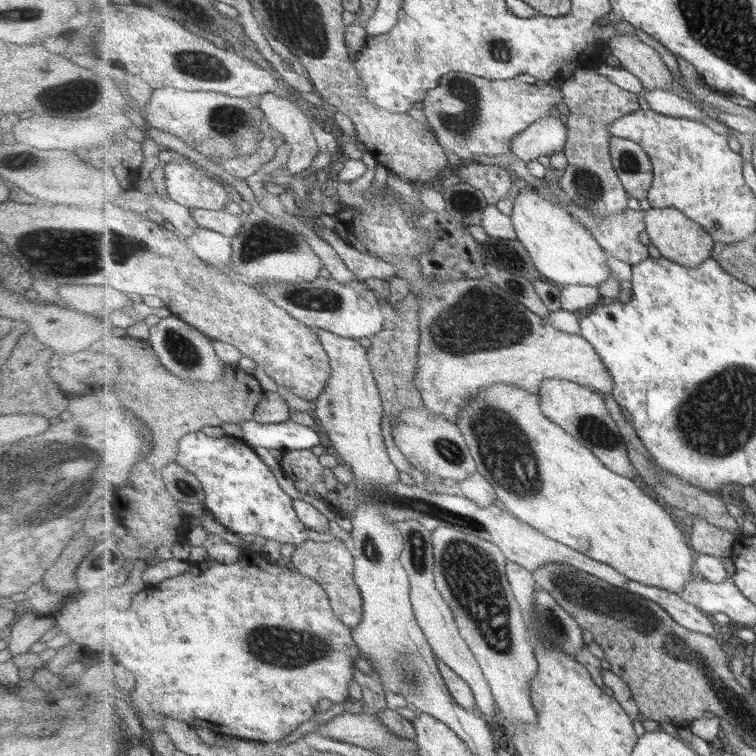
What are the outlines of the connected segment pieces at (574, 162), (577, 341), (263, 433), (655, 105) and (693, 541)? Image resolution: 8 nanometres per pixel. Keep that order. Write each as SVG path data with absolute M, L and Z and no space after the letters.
M583 64L577 67L571 78L562 79L559 87L568 109L565 123L569 134L564 152L569 166L557 182L573 202L598 220L604 220L611 214L620 214L629 206L630 194L626 192L612 163L610 142L614 136L609 131L609 124L639 110L639 96L633 91L623 90L608 76Z
M386 257L383 259L397 267L397 276L401 279L407 279L409 285L411 285L411 294L417 295L417 301L419 301L419 309L421 312L417 314L418 319L418 330L421 334L421 340L419 340L419 350L418 350L418 361L417 361L417 375L415 375L415 386L417 390L421 392L425 406L429 410L433 410L435 414L441 414L443 418L447 418L449 422L457 424L459 422L459 412L461 408L471 402L471 398L475 398L479 394L479 390L487 388L487 386L493 386L493 384L511 384L511 386L521 386L533 394L539 395L541 392L541 383L547 379L551 378L561 378L569 379L571 382L580 383L581 386L585 385L591 389L605 395L613 395L613 387L615 387L615 382L611 372L607 370L603 358L595 350L593 346L586 338L583 338L581 334L569 334L565 331L557 330L553 328L551 324L540 318L537 314L534 314L532 310L529 310L524 304L521 304L515 297L511 296L508 292L505 292L501 287L497 286L497 283L491 282L491 278L467 278L467 280L453 280L453 282L441 282L441 284L433 284L433 282L427 282L423 278L423 266L419 259L414 259L411 261L405 261L399 259L398 257Z
M253 418L249 421L243 421L239 425L242 427L242 432L244 433L243 441L253 448L262 446L269 450L275 448L286 452L292 450L311 450L311 448L315 448L315 446L321 444L321 438L319 438L319 434L317 434L313 426L304 426L291 420L283 422L283 424L261 424L261 422L257 422Z
M663 89L646 91L644 97L650 105L650 108L658 113L672 117L693 118L693 120L705 122L705 124L713 128L717 134L729 138L733 137L729 126L727 127L725 123L721 123L721 121L717 121L717 119L705 115L705 112L703 110L701 111L693 101L681 98L678 94L675 94L674 91L666 91Z
M693 515L691 520L690 546L696 554L703 553L724 557L733 552L734 542L738 537L726 529L711 524L703 516Z

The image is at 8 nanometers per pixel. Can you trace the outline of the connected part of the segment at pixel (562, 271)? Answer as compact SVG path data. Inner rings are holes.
M524 191L512 201L513 213L510 216L517 231L517 241L521 242L523 248L527 250L533 260L533 265L541 275L561 288L567 285L599 286L611 278L611 267L607 263L604 248L600 246L587 227L583 227L579 221L575 222L564 209L532 191Z

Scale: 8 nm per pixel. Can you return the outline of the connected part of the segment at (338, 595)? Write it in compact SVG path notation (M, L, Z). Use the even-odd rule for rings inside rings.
M335 538L327 542L307 539L292 553L291 561L295 570L323 585L323 589L332 600L337 617L349 628L357 629L363 621L364 602L356 581L356 567L350 544Z

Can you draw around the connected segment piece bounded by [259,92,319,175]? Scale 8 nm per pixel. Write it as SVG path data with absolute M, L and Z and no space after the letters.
M274 92L262 95L259 106L265 112L272 128L284 137L285 147L291 150L287 164L289 171L295 175L310 169L319 152L311 119L299 111L291 100L281 98Z

